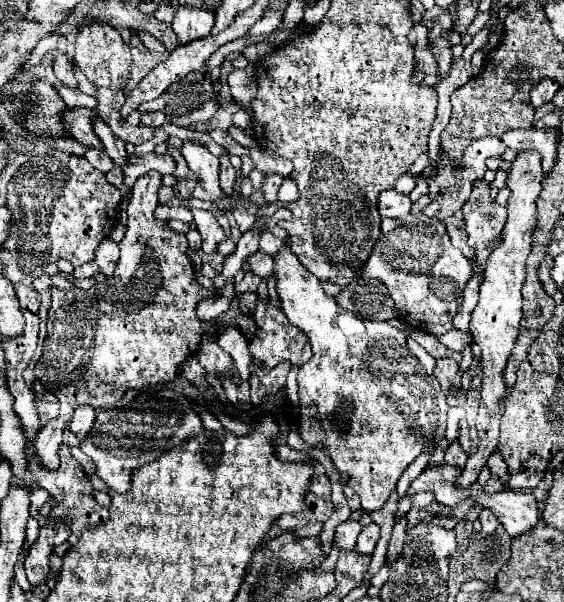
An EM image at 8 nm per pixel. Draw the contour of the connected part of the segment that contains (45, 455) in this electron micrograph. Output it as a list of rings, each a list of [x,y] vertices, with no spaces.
[[[60,413],[56,419],[52,421],[64,421],[64,423],[56,423],[56,425],[50,425],[46,423],[42,427],[42,431],[38,433],[38,439],[36,439],[36,449],[38,449],[38,457],[42,459],[44,467],[46,469],[56,469],[60,465],[60,459],[58,459],[58,447],[62,443],[62,433],[68,429],[68,423],[70,423],[70,417],[72,413]]]

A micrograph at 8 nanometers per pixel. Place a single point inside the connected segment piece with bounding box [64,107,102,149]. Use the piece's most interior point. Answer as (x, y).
(79, 120)

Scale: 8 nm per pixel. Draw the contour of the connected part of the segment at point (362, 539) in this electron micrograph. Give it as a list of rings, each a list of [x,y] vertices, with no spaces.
[[[376,523],[368,525],[362,529],[362,533],[358,535],[358,543],[356,543],[356,551],[360,551],[362,555],[370,555],[374,551],[374,545],[380,537],[380,527]]]

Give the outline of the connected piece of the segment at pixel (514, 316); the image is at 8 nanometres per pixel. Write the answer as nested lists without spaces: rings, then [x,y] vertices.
[[[522,151],[518,157],[512,161],[512,167],[508,169],[508,179],[506,185],[510,189],[510,199],[508,199],[508,221],[502,229],[502,245],[496,247],[490,257],[488,265],[484,269],[484,279],[480,285],[480,301],[472,313],[470,321],[470,333],[482,349],[482,405],[488,409],[490,415],[496,415],[500,411],[500,399],[504,397],[504,363],[508,361],[508,355],[512,353],[514,341],[518,337],[518,327],[522,319],[522,285],[526,277],[526,259],[530,255],[532,247],[532,235],[536,231],[538,215],[536,215],[536,199],[542,191],[542,165],[540,165],[540,153],[538,151]]]

